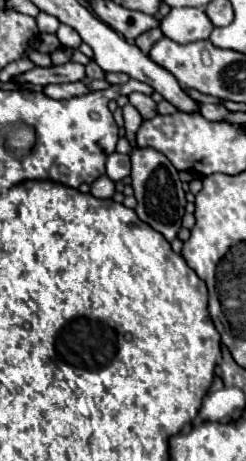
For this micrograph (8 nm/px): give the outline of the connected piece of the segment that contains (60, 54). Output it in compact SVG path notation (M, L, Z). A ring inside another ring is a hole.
M63 47L62 49L54 51L53 53L50 54L52 64L54 66L57 66L70 61L70 58L74 51L75 49L69 47Z

